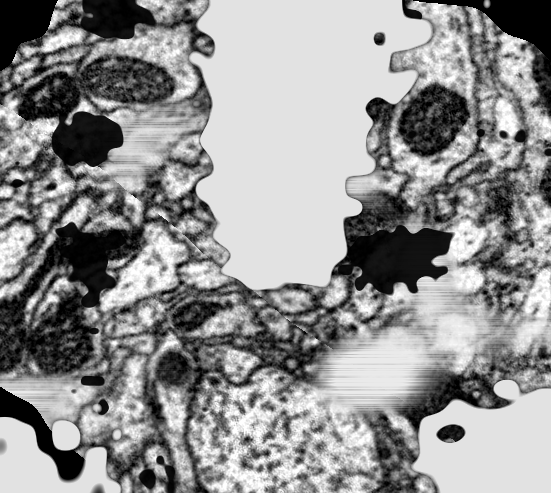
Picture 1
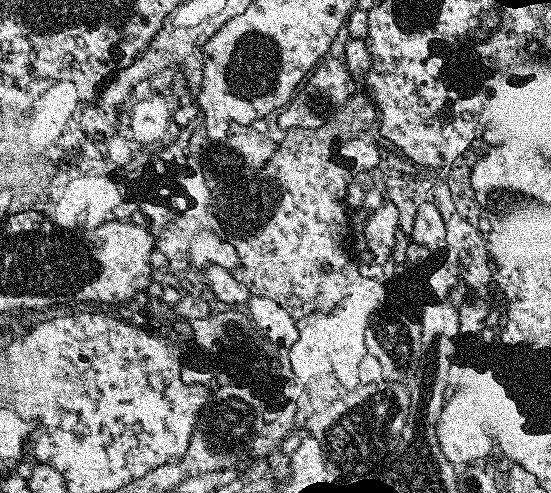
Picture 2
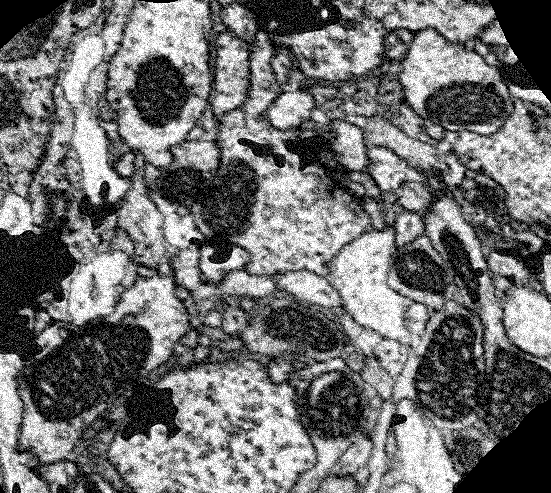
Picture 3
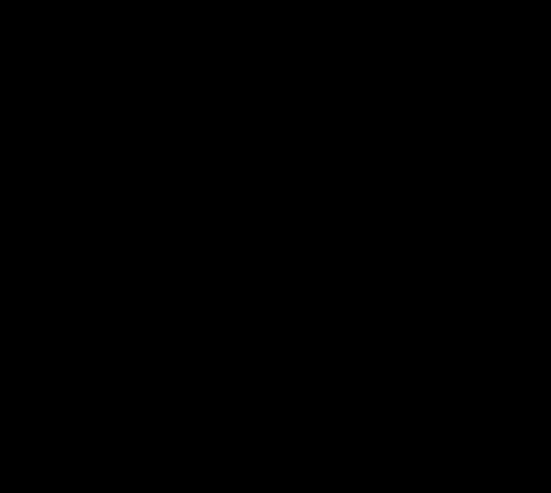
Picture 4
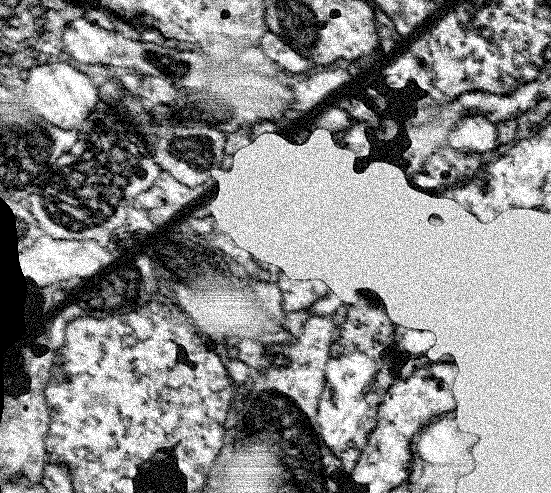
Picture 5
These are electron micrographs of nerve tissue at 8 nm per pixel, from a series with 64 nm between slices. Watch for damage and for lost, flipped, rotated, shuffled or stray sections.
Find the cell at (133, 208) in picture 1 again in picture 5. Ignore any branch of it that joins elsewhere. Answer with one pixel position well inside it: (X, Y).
(238, 142)

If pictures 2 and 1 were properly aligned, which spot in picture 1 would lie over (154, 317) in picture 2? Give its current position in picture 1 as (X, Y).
(301, 354)

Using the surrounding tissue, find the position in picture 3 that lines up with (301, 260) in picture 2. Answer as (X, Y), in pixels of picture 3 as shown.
(306, 224)

